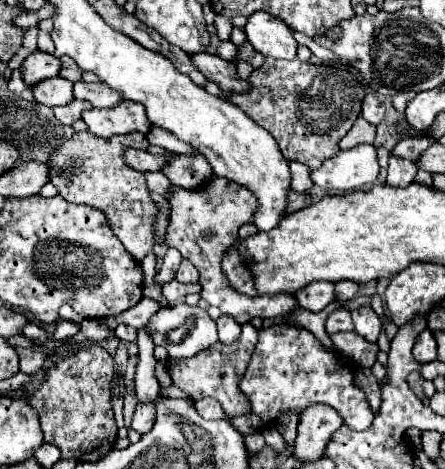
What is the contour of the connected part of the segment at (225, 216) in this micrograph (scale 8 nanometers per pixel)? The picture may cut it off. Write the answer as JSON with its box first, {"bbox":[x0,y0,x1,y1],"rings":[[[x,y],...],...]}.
{"bbox":[167,178,297,324],"rings":[[[213,178],[213,186],[209,186],[209,190],[201,190],[201,194],[189,194],[189,190],[173,188],[173,198],[169,202],[171,202],[171,222],[167,230],[167,244],[177,248],[183,254],[183,258],[193,262],[195,268],[199,270],[199,284],[201,284],[199,296],[207,304],[217,306],[223,314],[233,316],[239,324],[245,324],[255,316],[285,318],[293,308],[297,308],[297,300],[291,294],[243,296],[229,286],[229,280],[221,270],[221,258],[227,246],[239,240],[237,230],[243,224],[253,222],[253,214],[257,210],[257,198],[253,192],[249,192],[245,186],[233,180]]]}

